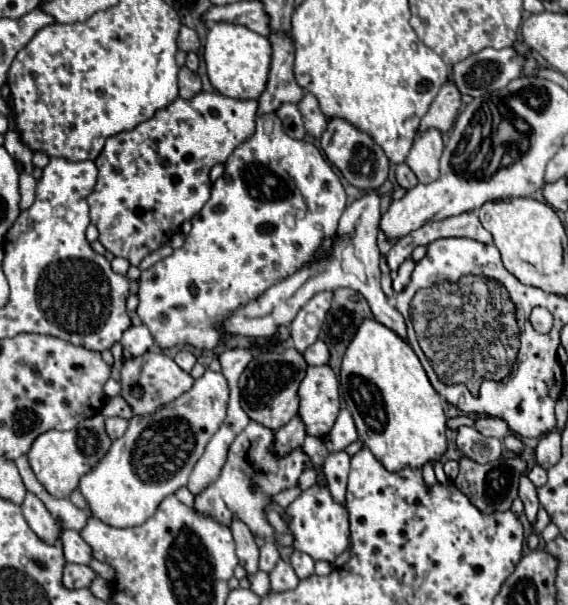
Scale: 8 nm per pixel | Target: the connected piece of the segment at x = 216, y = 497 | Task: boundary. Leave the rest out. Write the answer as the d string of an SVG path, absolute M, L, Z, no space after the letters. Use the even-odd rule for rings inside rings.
M250 421L250 425L230 445L228 461L222 467L220 477L196 497L194 509L204 513L204 515L210 515L212 519L216 519L216 521L220 521L224 525L230 525L232 515L236 515L238 519L242 519L250 527L250 531L254 535L270 539L274 535L274 529L266 521L264 507L270 503L270 497L274 493L296 487L300 473L306 467L310 467L310 459L302 449L296 449L286 457L274 455L270 451L272 441L274 441L274 433L270 429ZM240 443L250 443L250 445L244 445L244 449L242 449ZM252 483L258 485L258 491L252 491Z

